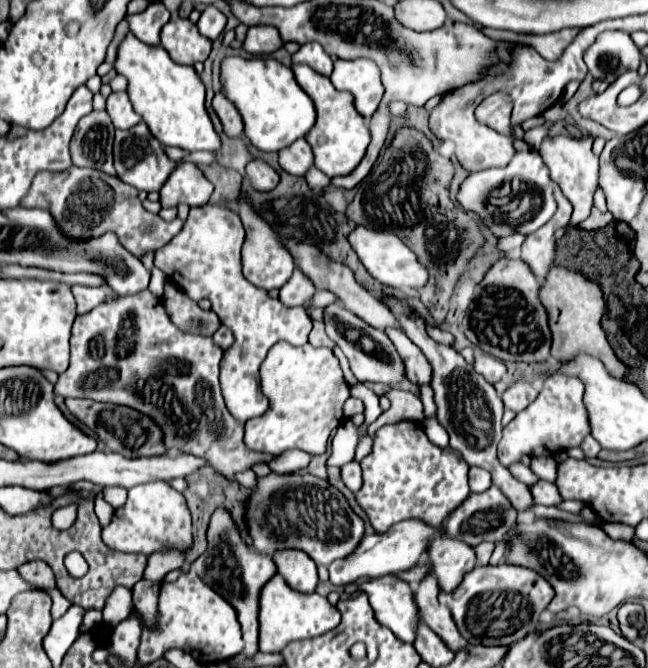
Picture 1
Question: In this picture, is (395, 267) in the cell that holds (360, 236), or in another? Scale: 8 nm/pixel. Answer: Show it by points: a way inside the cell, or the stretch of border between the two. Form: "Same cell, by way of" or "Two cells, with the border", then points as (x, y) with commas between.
Same cell, by way of (381, 251)

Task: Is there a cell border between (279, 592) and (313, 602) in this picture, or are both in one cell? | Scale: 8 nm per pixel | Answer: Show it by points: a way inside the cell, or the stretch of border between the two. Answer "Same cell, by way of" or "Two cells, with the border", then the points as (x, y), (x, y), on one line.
Same cell, by way of (296, 598)

